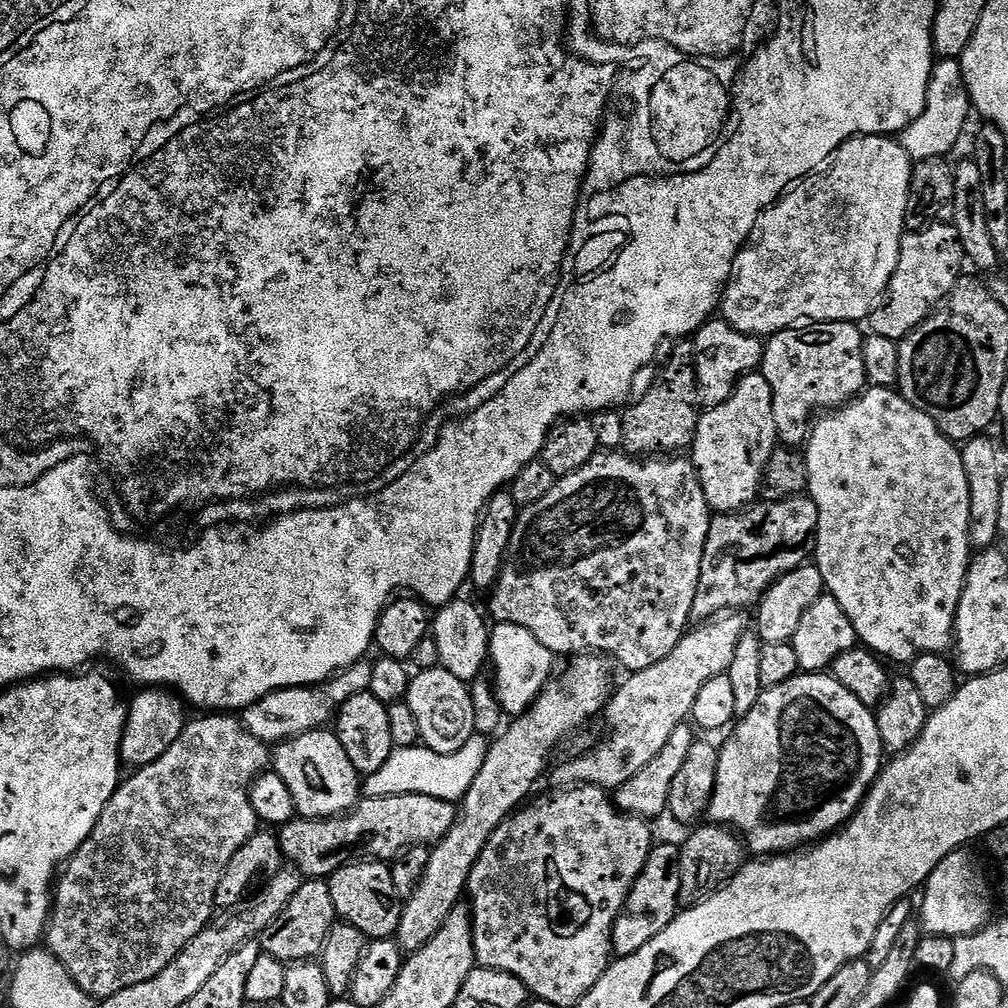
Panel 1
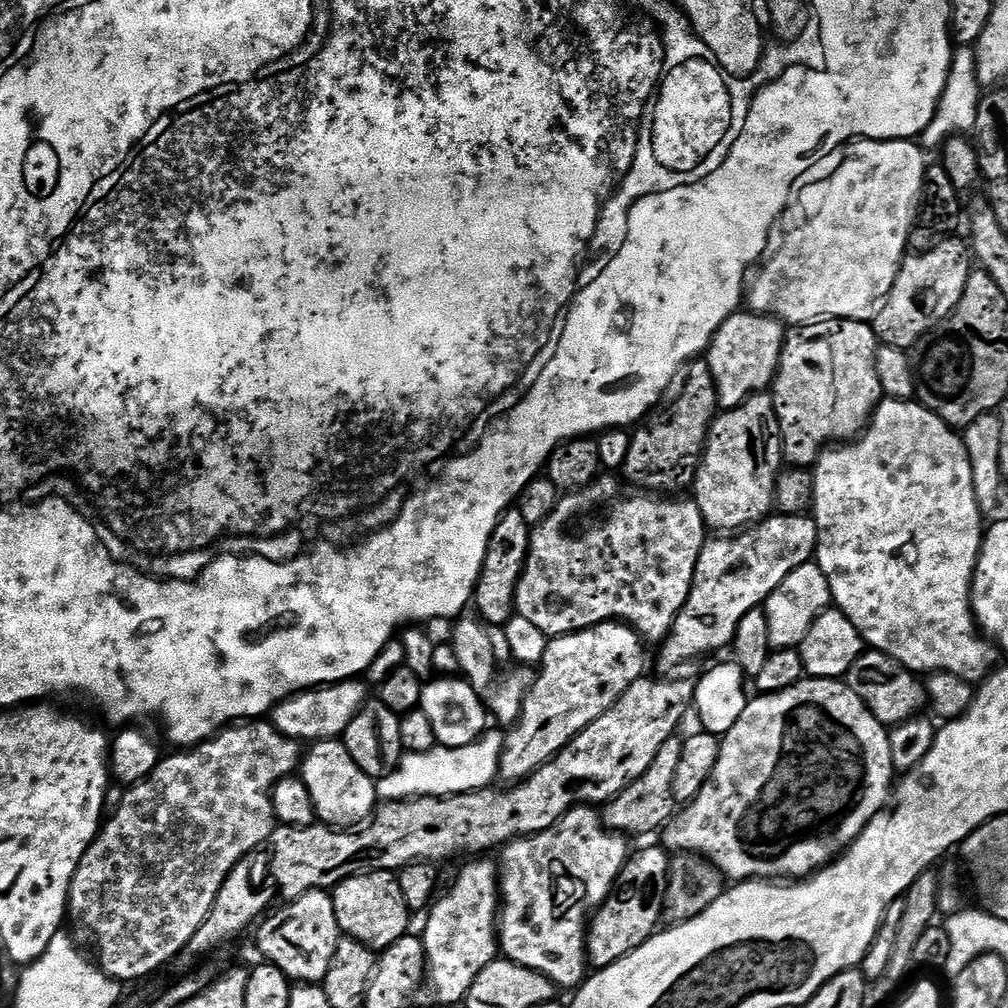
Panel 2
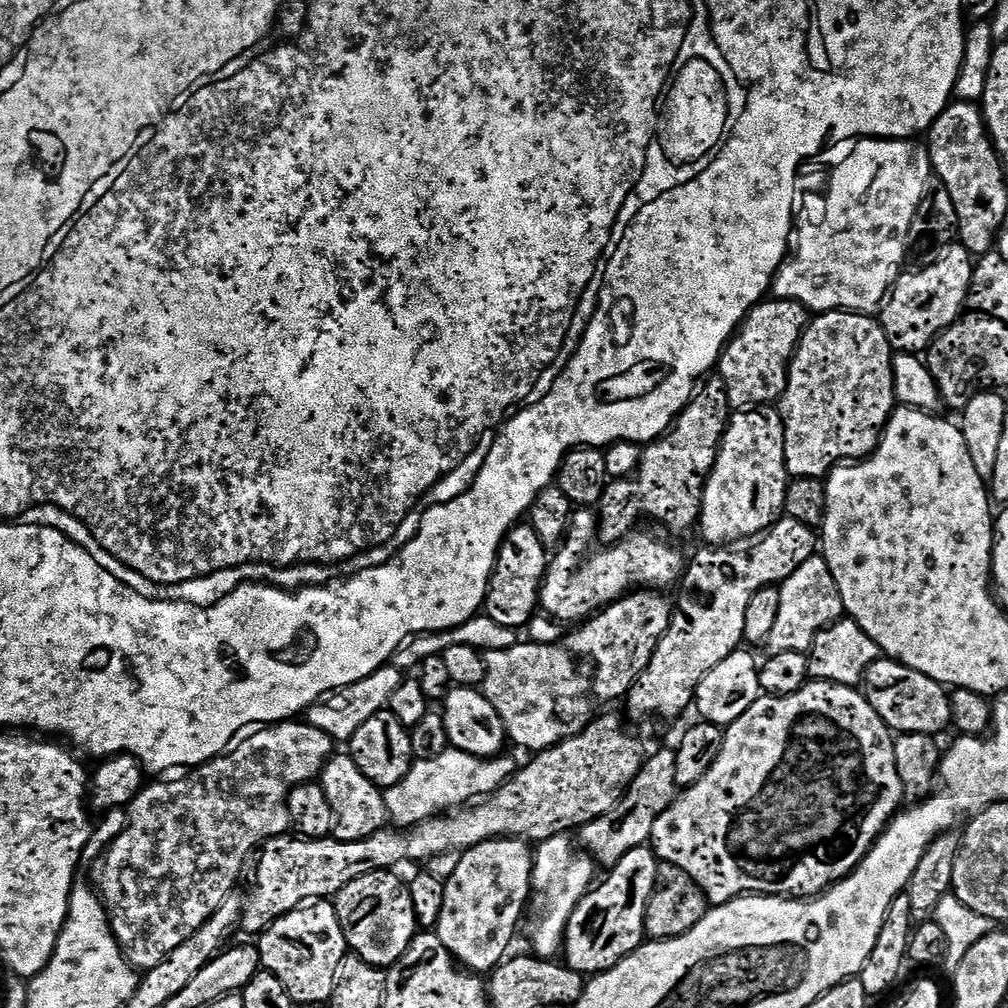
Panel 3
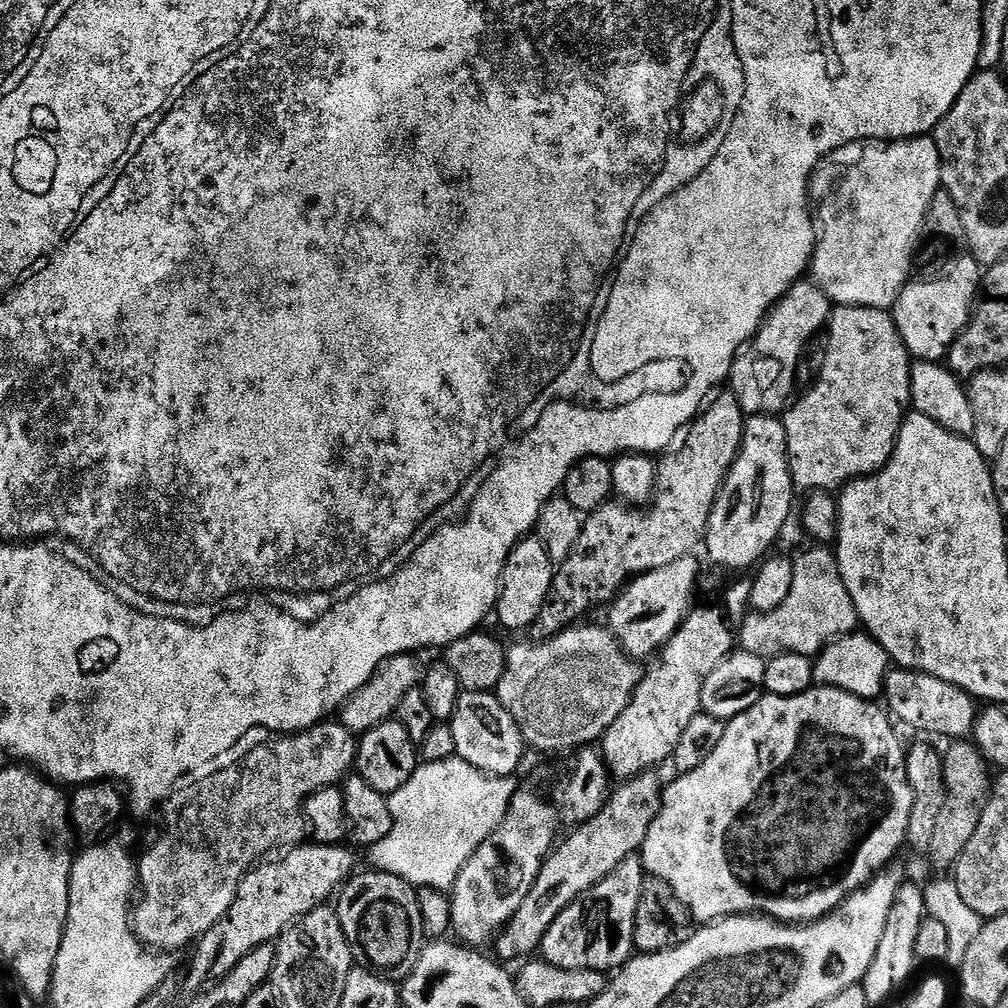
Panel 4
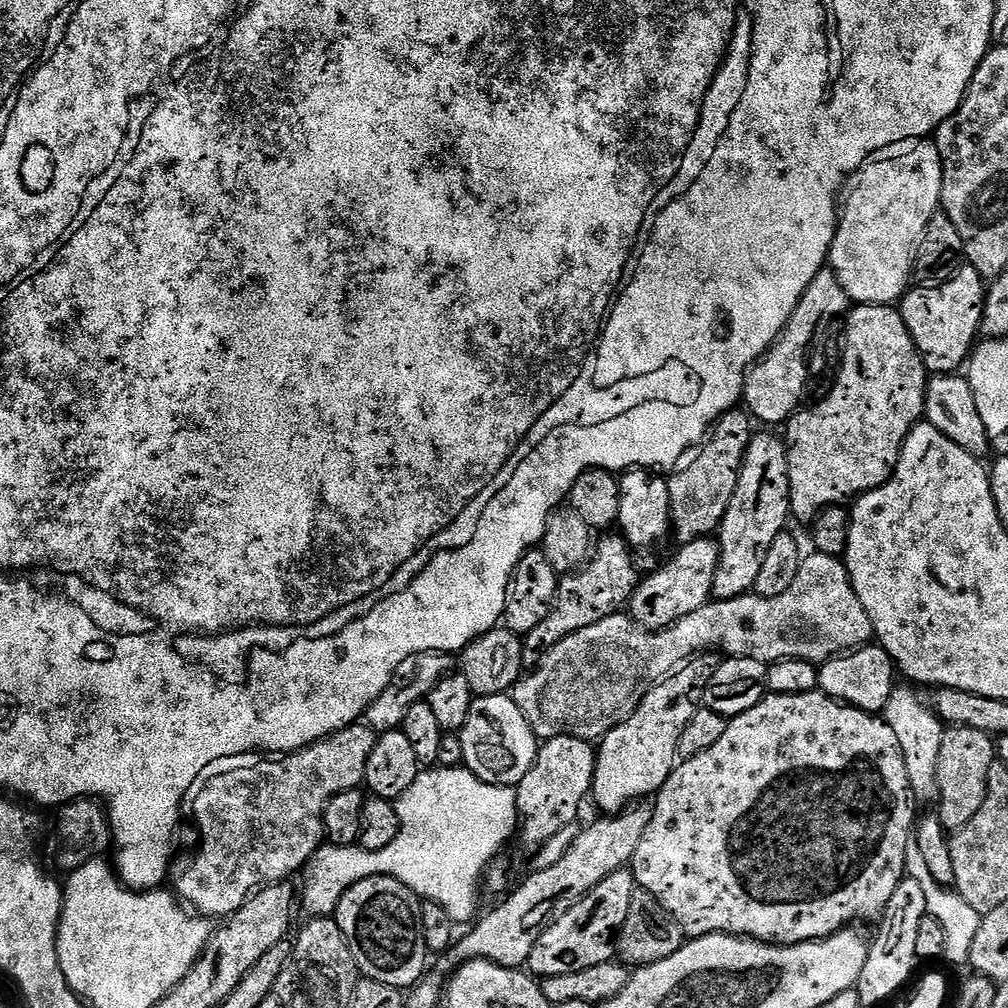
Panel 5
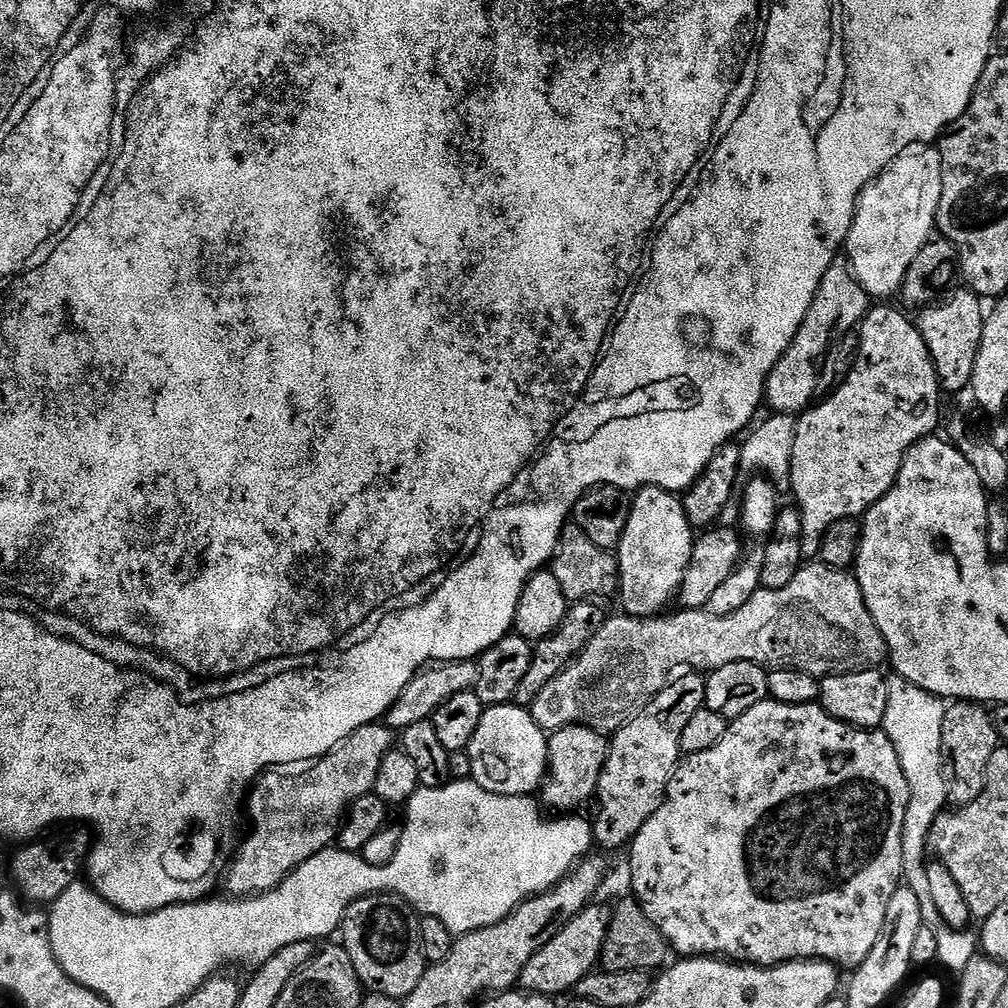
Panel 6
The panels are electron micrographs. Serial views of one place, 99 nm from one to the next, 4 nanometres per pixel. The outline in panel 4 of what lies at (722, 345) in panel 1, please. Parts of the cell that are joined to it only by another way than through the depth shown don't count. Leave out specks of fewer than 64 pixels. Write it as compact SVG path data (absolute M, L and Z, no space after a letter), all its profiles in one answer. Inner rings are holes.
M814 282L804 283L795 284L769 312L747 349L748 365L744 368L744 376L748 379L748 385L744 392L739 393L739 397L748 416L780 414L789 407L804 347L815 338L819 328L821 331L827 325L834 311L832 301L818 285Z

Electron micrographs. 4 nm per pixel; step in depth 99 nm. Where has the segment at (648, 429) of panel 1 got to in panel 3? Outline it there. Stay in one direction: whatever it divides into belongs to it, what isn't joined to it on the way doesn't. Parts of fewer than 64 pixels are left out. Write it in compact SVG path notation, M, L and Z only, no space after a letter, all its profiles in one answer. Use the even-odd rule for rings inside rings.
M709 375L671 428L652 443L643 445L640 464L631 477L616 478L609 483L598 505L599 539L608 546L617 544L637 531L636 523L644 519L657 520L672 532L688 532L691 528L693 531L700 519L704 487L733 411L724 381L719 375Z

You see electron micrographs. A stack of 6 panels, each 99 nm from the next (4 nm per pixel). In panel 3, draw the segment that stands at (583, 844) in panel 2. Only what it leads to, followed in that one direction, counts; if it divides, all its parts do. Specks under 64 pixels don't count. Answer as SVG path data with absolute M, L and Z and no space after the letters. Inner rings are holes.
M568 834L552 836L548 840L539 841L534 852L532 891L535 893L536 925L532 928L531 951L541 960L556 960L561 955L564 931L570 922L570 914L574 914L578 902L582 902L582 898L597 879L598 865L595 859L587 851L577 847L574 840L572 845L571 839L573 837Z

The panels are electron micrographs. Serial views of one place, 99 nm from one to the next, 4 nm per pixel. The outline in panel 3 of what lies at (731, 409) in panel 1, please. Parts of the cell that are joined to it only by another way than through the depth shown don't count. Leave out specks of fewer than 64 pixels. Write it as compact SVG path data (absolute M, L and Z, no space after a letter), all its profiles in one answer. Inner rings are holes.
M752 406L747 410L733 411L720 442L720 450L716 453L712 473L708 475L704 487L698 521L698 532L704 535L703 543L708 546L736 546L767 532L784 516L789 483L788 467L784 464L784 423L779 411L772 406Z

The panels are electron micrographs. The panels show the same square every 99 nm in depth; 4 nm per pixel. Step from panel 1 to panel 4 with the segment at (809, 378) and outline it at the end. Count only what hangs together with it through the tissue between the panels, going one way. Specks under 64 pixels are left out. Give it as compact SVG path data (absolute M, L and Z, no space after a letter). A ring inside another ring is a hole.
M840 306L833 311L826 325L827 332L824 365L820 368L816 385L800 401L797 399L782 416L792 483L804 494L835 493L862 476L875 476L881 472L896 449L896 439L912 403L911 372L914 361L898 334L891 311Z

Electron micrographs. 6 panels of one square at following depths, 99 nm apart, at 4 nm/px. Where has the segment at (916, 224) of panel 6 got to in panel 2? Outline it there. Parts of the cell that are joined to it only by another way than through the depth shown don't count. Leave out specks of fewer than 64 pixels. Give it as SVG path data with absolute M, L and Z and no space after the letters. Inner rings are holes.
M857 138L847 145L844 154L844 161L829 176L824 176L821 180L812 180L809 184L801 183L795 189L792 199L788 201L788 207L780 216L778 221L780 245L777 248L775 245L767 253L766 259L755 269L755 272L757 271L756 277L754 277L754 272L746 284L747 307L751 311L757 312L759 316L775 316L785 325L799 326L818 320L863 320L870 322L876 317L878 310L882 310L884 299L890 294L890 290L898 278L898 270L904 263L905 255L909 251L908 235L911 234L912 228L914 232L914 225L916 224L920 191L924 185L924 169L926 167L924 155L926 152L916 140L865 140Z

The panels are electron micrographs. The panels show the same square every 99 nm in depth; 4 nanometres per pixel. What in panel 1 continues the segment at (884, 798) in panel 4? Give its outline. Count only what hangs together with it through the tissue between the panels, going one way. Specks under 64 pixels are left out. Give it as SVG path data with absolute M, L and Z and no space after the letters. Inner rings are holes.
M798 674L782 682L782 686L764 689L764 693L758 698L758 703L754 705L754 710L750 710L750 714L739 717L738 723L731 729L731 732L732 737L720 748L718 782L714 786L714 798L708 807L707 819L714 824L731 826L742 837L745 849L749 853L756 852L752 854L760 858L811 846L823 840L825 836L831 836L833 832L840 831L864 803L872 784L880 776L880 769L886 763L886 749L882 742L882 734L878 734L876 712L871 707L863 705L832 674Z

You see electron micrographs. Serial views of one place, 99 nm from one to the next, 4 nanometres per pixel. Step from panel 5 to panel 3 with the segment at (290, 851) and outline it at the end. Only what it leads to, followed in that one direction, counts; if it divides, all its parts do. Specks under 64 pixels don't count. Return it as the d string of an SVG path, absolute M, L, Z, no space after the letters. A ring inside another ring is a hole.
M300 718L281 720L279 724L266 724L257 727L255 731L248 735L245 735L235 747L225 752L223 756L215 756L210 762L201 764L199 768L177 775L180 776L177 780L160 778L157 779L160 780L157 784L149 783L144 787L132 799L131 804L126 809L128 814L127 826L112 839L111 844L105 848L103 856L99 857L91 865L91 868L93 867L93 881L91 880L91 883L94 885L100 901L104 903L104 908L108 912L108 921L112 924L112 933L116 935L116 941L119 942L120 950L128 959L128 963L137 970L153 968L162 963L163 960L168 959L170 950L178 950L178 946L182 946L182 942L186 942L186 938L194 935L204 925L206 918L210 918L210 914L214 914L214 910L218 910L218 906L222 906L222 902L226 902L226 898L237 887L236 879L239 878L240 871L243 870L244 863L248 860L248 855L252 851L255 853L257 849L276 836L285 835L292 828L292 819L288 813L288 795L300 784L313 783L334 755L334 749L332 749L334 748L334 742L330 738L330 734L325 734L323 730L318 730L318 726L310 726Z

